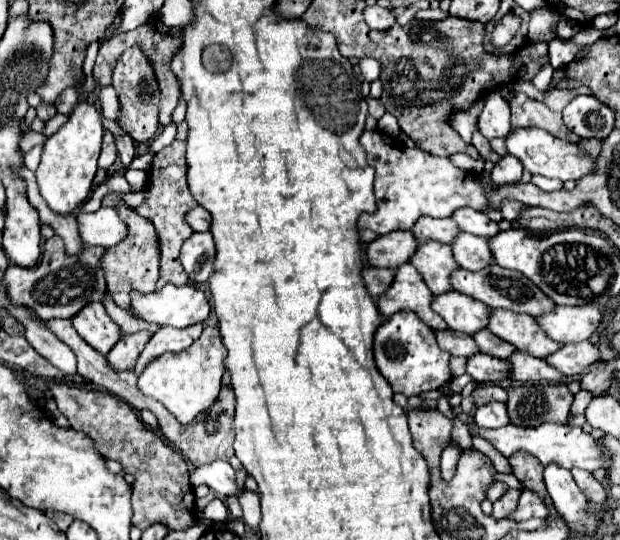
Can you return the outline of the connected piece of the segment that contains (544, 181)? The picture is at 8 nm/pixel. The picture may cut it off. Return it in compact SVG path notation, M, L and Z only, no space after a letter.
M532 176L532 184L538 184L538 188L542 188L544 192L554 192L562 188L562 182L556 178L544 178L544 176Z

